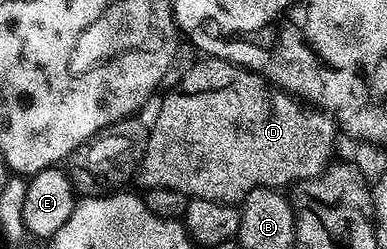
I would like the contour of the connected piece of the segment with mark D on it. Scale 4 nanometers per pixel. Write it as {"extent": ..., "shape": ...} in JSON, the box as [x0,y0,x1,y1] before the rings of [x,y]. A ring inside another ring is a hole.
{"extent":[137,56,337,204],"shape":[[[203,56],[200,59],[200,62],[195,62],[192,66],[191,64],[188,65],[181,78],[181,82],[172,88],[172,90],[166,91],[162,95],[164,97],[163,103],[159,106],[159,115],[156,116],[155,123],[150,123],[147,135],[147,147],[143,150],[143,159],[140,160],[137,171],[137,182],[140,182],[143,188],[147,190],[169,188],[173,192],[181,192],[188,200],[200,198],[201,200],[239,204],[242,203],[245,196],[249,196],[249,192],[253,192],[253,188],[257,188],[258,186],[287,188],[296,182],[304,182],[310,178],[315,178],[321,171],[327,169],[329,163],[332,161],[331,145],[335,142],[335,134],[337,135],[336,123],[328,115],[300,104],[286,90],[280,90],[279,87],[272,86],[266,78],[261,77],[260,74],[255,74],[251,70],[246,70],[244,66],[227,62],[223,58]]]}

